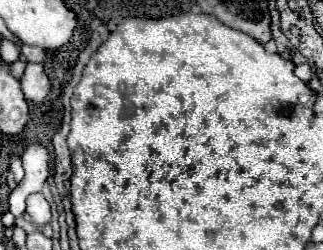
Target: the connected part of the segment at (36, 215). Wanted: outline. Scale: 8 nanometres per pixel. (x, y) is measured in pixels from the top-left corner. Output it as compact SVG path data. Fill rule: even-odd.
M42 192L30 194L26 200L26 214L34 224L48 224L50 222L50 204L42 196Z

